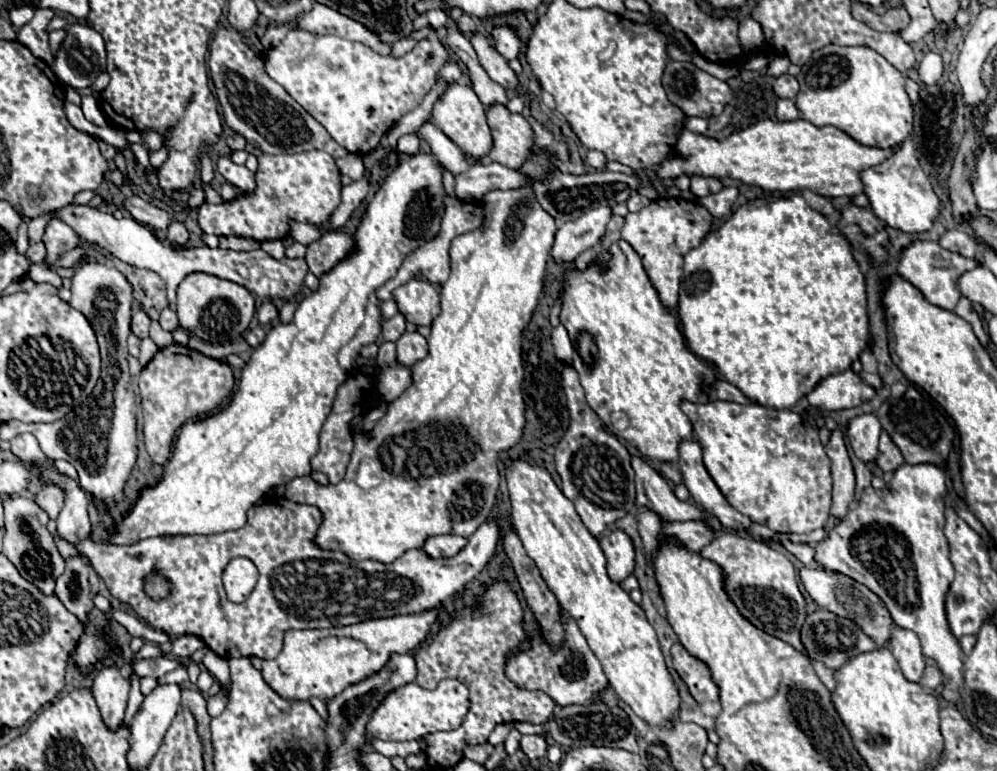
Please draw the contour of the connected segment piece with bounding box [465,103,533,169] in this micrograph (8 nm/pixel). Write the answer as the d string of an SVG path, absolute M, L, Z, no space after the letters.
M493 103L487 107L487 123L493 135L491 151L489 155L479 159L465 153L467 163L501 163L509 169L519 169L533 149L531 125L519 113L511 113L501 103Z

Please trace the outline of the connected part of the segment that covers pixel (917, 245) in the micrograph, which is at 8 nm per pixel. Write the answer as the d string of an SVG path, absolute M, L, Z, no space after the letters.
M913 241L901 249L897 271L903 279L907 279L911 285L915 285L925 295L927 301L931 301L933 305L937 305L941 309L953 311L961 297L961 293L957 289L957 277L969 269L975 269L977 265L979 265L979 259L969 259L959 253L947 251L935 241Z

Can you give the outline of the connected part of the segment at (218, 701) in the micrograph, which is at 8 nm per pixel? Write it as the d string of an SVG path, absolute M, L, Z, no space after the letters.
M221 691L221 693L217 693L215 697L209 697L209 701L207 701L207 711L209 711L211 717L217 717L217 715L225 709L225 705L227 705L227 695Z

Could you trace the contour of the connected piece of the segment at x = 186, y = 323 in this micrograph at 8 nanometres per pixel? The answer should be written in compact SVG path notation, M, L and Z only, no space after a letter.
M189 273L177 287L179 325L205 341L223 343L241 337L241 333L249 327L253 313L253 295L233 281L225 281L207 273Z

